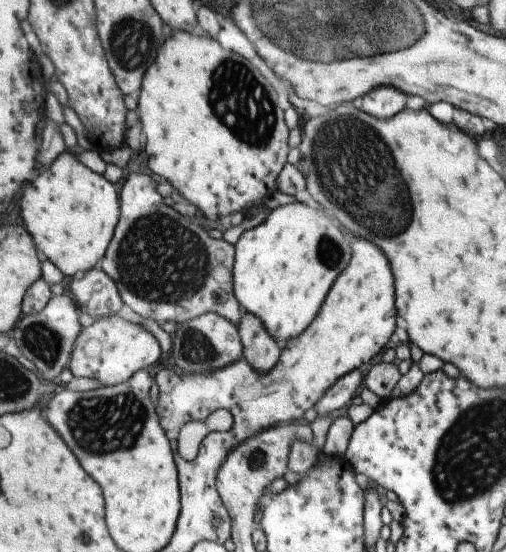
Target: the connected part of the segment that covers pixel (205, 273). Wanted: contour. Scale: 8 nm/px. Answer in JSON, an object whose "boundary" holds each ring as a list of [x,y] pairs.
{"boundary":[[[128,173],[124,183],[121,185],[120,204],[120,222],[116,227],[115,237],[112,239],[108,252],[100,262],[100,266],[116,281],[118,290],[120,291],[125,304],[128,305],[132,311],[139,314],[139,316],[143,318],[150,317],[159,324],[171,322],[179,325],[181,323],[190,322],[192,319],[200,318],[200,315],[206,313],[218,313],[229,318],[239,328],[239,322],[243,317],[244,312],[239,298],[235,295],[234,268],[235,254],[237,253],[235,245],[231,245],[223,239],[212,238],[209,234],[209,228],[201,220],[185,217],[174,207],[168,206],[168,204],[164,202],[164,196],[158,192],[158,182],[156,182],[150,174]]]}

